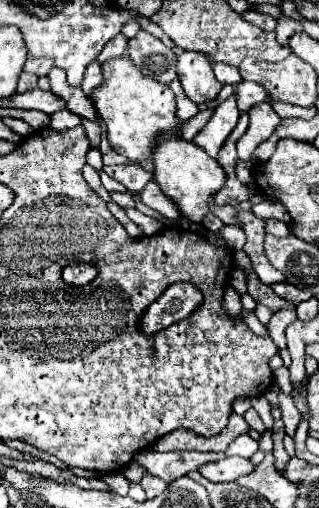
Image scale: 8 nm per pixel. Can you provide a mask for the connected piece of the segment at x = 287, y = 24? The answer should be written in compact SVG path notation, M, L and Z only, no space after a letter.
M281 16L281 18L277 20L277 28L275 28L277 42L279 42L281 46L287 46L289 36L291 36L293 32L299 32L299 30L303 30L303 28L301 28L301 24L299 24L297 20L293 20L293 18L289 18L289 16Z

